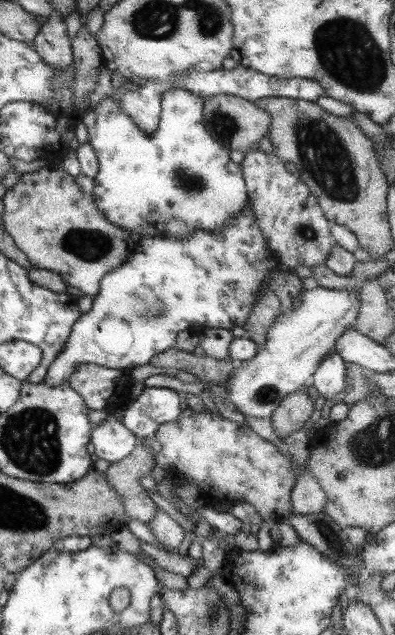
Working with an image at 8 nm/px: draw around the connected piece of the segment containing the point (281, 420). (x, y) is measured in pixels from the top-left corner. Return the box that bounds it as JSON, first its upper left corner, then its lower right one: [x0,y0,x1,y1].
[269,385,314,440]

